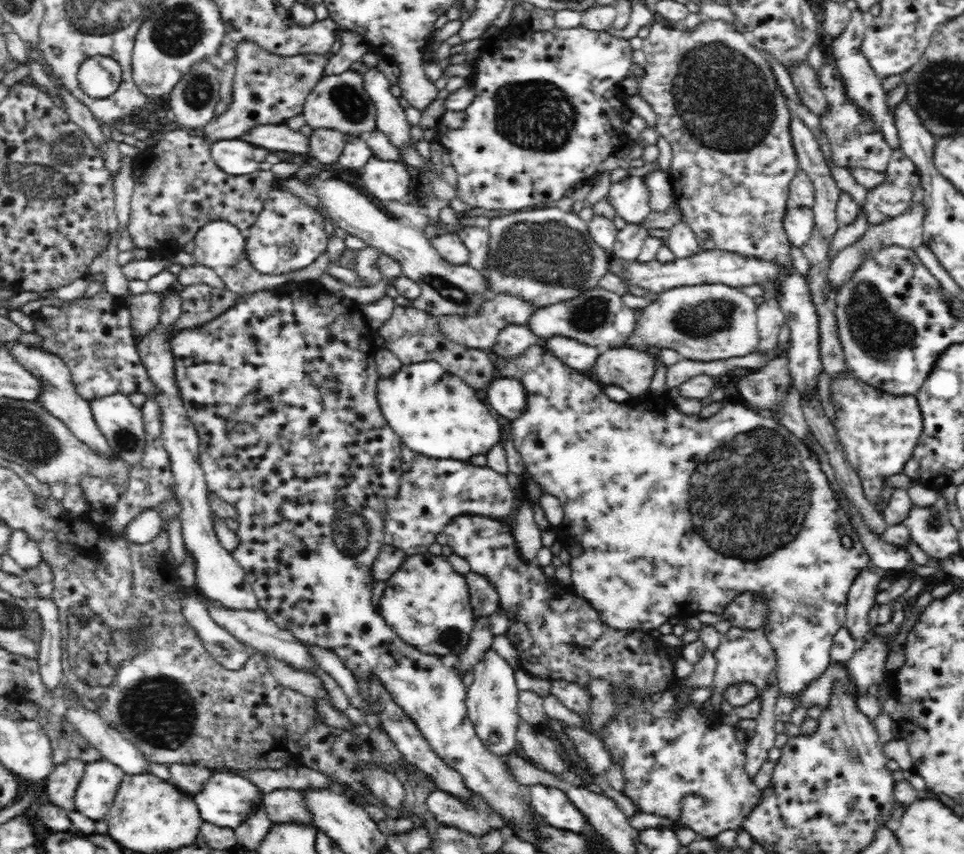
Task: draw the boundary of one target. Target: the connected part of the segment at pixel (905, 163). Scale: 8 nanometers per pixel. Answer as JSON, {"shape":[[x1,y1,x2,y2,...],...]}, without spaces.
{"shape":[[899,147,892,148,882,182,868,191,863,208,874,224,906,213,910,196,919,188,920,175,912,159]]}

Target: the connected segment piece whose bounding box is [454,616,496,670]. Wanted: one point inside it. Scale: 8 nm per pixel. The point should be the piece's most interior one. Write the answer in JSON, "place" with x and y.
{"place":[481,637]}

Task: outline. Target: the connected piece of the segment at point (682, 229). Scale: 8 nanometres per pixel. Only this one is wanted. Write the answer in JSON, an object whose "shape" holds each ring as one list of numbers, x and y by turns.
{"shape":[[670,200,666,211,672,211,676,215,676,222,670,226,669,239,667,245,675,252,676,258,684,258,692,252,701,250,696,242,694,231,690,228,688,221,683,216,683,211,678,209,676,200]]}

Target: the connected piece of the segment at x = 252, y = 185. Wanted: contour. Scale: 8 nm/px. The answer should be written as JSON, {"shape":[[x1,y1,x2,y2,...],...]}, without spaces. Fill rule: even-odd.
{"shape":[[177,125,161,133,154,146,142,149,134,165,134,195,125,233,135,247,159,248,168,255,180,250,210,220,230,220,246,231,277,180,272,171,259,168,246,175,227,174,212,158,206,137,189,134,187,128]]}

